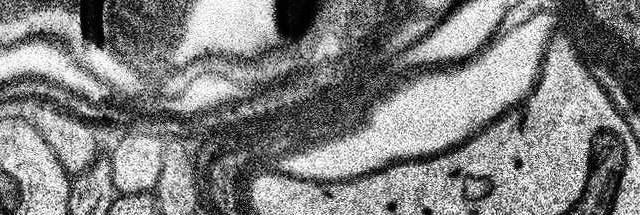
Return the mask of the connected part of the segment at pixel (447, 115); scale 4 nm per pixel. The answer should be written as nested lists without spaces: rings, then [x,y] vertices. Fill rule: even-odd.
[[[539,16],[539,20],[531,18],[531,24],[524,19],[502,34],[496,35],[482,50],[474,56],[462,61],[458,66],[439,70],[436,76],[427,80],[427,92],[419,96],[419,84],[415,80],[400,83],[402,89],[394,99],[383,103],[383,108],[371,116],[371,124],[367,128],[359,128],[355,136],[343,136],[343,140],[335,140],[335,144],[323,144],[323,148],[311,148],[311,152],[299,152],[299,156],[287,156],[287,160],[279,160],[279,168],[285,172],[294,172],[302,180],[352,180],[358,176],[368,176],[385,168],[389,159],[395,156],[420,153],[424,158],[446,153],[464,140],[470,140],[475,133],[480,132],[488,124],[498,120],[512,108],[523,103],[539,79],[539,69],[543,67],[543,57],[549,41],[552,39],[551,20],[547,16]],[[437,122],[443,122],[441,132],[437,132]]]

